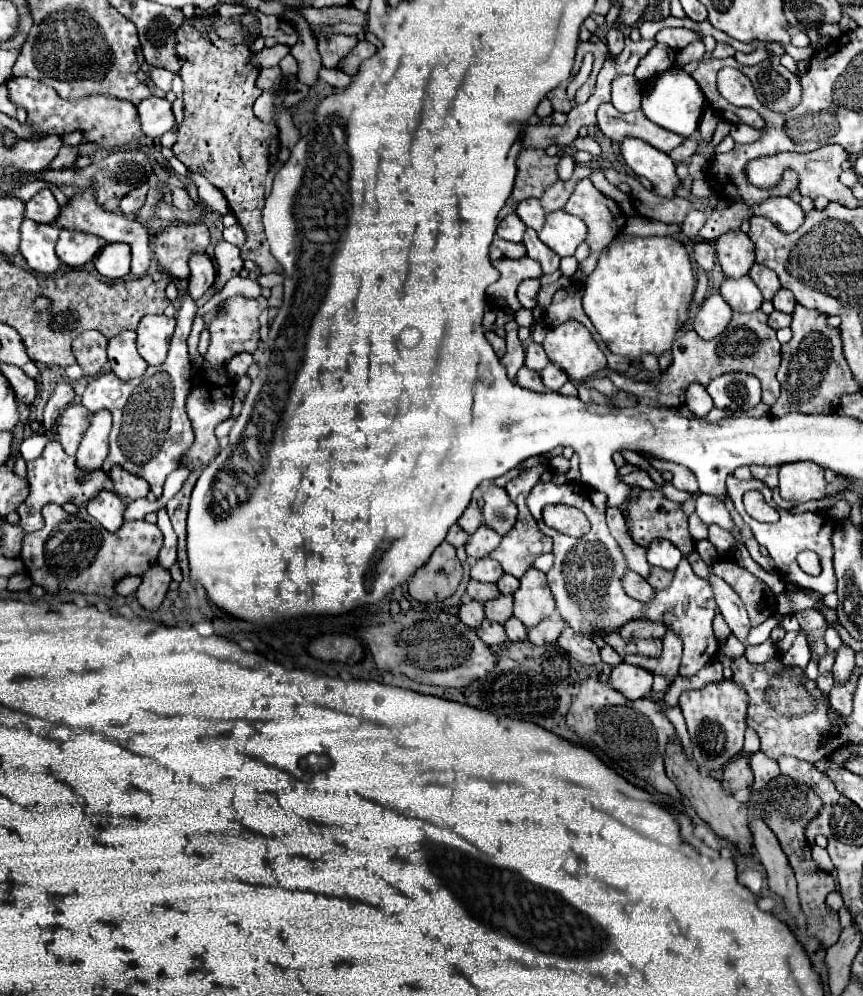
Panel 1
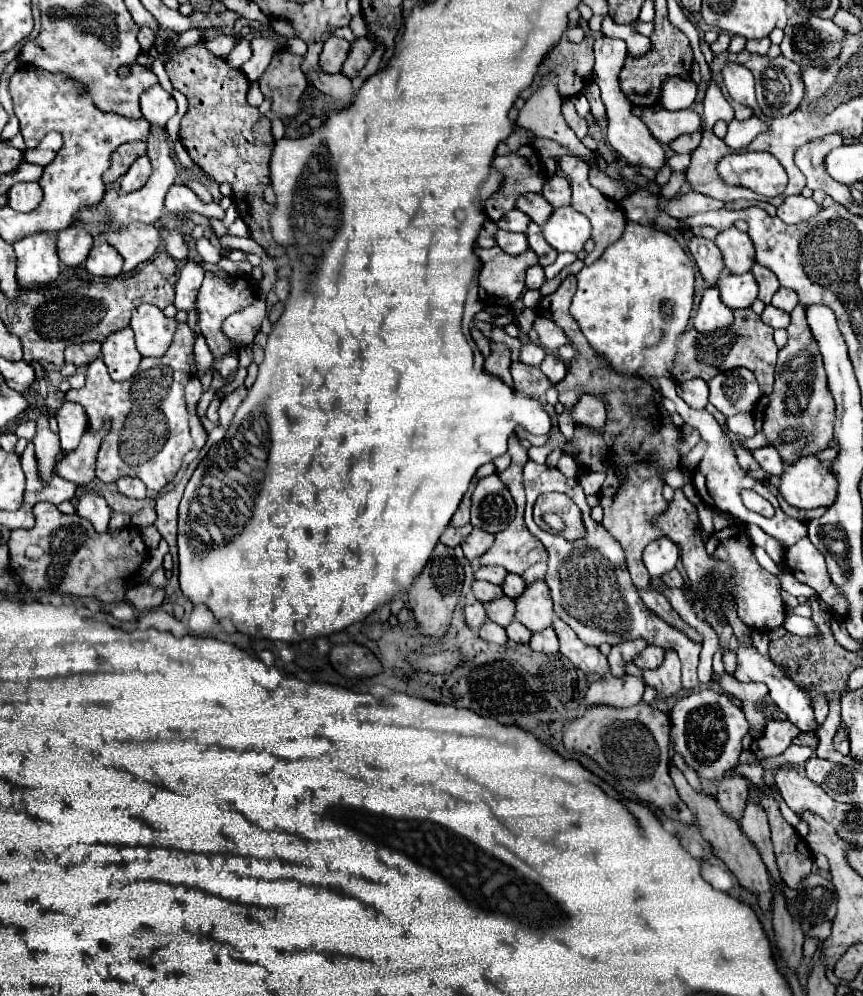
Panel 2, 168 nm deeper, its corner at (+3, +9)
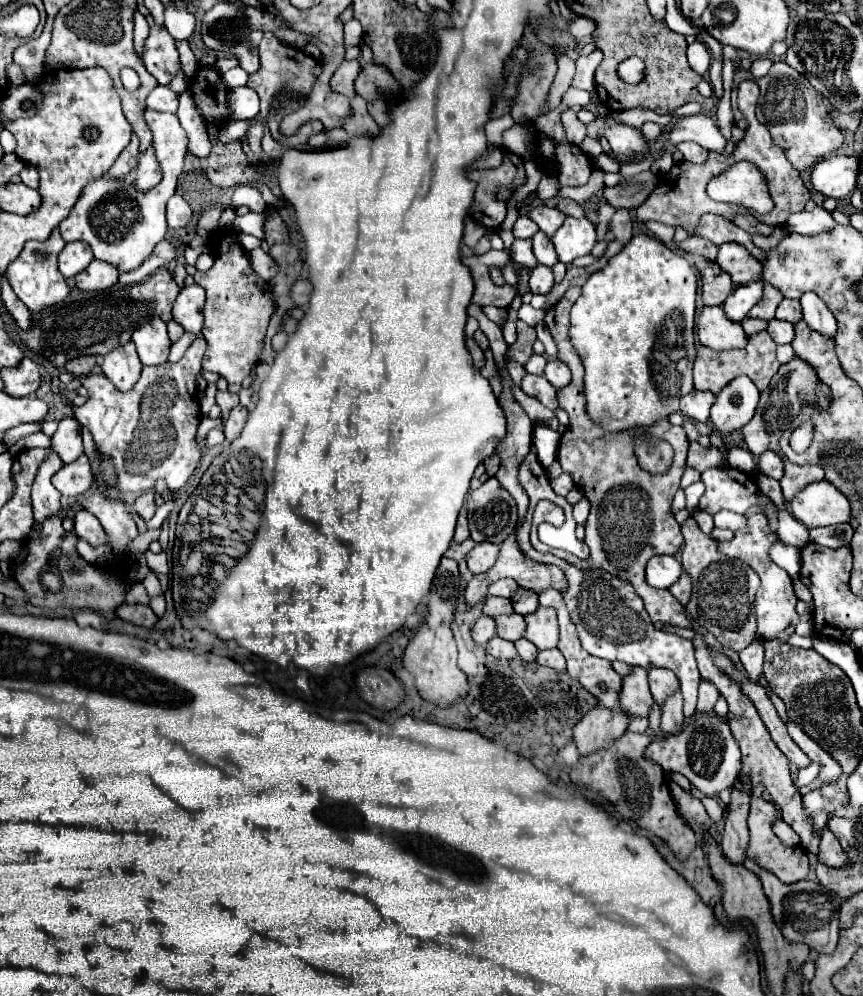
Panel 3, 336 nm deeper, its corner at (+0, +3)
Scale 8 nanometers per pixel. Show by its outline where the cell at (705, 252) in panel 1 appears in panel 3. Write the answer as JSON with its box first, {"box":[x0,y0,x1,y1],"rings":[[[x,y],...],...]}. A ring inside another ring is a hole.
{"box":[703,264,733,306],"rings":[[[707,264],[707,274],[703,272],[703,278],[711,278],[711,282],[703,282],[703,304],[705,306],[721,306],[727,296],[733,292],[733,282],[727,272],[723,272],[717,264]]]}

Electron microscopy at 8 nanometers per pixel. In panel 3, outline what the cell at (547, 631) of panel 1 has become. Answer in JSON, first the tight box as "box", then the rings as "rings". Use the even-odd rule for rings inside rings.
{"box":[537,648,565,672],"rings":[[[557,648],[541,650],[539,656],[537,656],[537,662],[541,666],[547,666],[547,668],[555,670],[555,672],[565,672],[565,658],[563,658],[563,654]]]}

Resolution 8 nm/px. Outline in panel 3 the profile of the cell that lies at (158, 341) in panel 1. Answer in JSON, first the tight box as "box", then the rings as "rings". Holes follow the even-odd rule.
{"box":[133,318,171,366],"rings":[[[153,318],[145,326],[133,332],[133,342],[137,346],[137,354],[143,364],[157,366],[163,364],[169,356],[171,340],[167,336],[167,326],[161,318]]]}

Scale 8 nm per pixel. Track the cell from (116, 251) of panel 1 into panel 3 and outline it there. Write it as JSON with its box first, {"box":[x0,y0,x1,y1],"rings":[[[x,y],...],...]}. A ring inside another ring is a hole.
{"box":[75,260,119,292],"rings":[[[93,260],[83,272],[79,272],[79,276],[75,276],[75,284],[83,292],[105,290],[105,288],[111,288],[117,284],[117,276],[119,276],[117,268],[113,268],[107,262]]]}

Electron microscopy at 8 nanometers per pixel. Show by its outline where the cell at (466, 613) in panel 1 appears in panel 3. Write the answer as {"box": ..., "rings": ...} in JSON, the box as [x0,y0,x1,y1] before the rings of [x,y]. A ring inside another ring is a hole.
{"box":[471,616,495,646],"rings":[[[481,616],[481,618],[475,622],[471,634],[473,634],[473,640],[475,640],[477,644],[483,644],[483,646],[485,646],[487,640],[491,640],[491,638],[495,636],[495,620],[493,620],[493,618],[487,618],[487,616]]]}

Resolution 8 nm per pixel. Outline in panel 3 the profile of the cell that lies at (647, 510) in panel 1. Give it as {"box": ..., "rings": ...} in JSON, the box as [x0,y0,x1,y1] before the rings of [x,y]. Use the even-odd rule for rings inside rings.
{"box":[681,518,759,652],"rings":[[[689,518],[681,526],[681,532],[685,538],[681,550],[681,564],[693,580],[693,594],[687,604],[687,612],[701,628],[713,634],[725,650],[741,652],[757,638],[753,600],[759,588],[759,576],[745,562],[721,556],[721,552],[717,550],[717,542],[711,536],[703,534],[693,518]]]}

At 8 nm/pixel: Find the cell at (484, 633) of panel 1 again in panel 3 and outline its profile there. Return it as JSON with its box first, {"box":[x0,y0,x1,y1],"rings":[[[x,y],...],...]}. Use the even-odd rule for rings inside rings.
{"box":[487,636,517,660],"rings":[[[493,636],[489,642],[487,642],[487,652],[497,658],[497,660],[513,660],[517,658],[517,652],[515,652],[515,646],[499,636]]]}

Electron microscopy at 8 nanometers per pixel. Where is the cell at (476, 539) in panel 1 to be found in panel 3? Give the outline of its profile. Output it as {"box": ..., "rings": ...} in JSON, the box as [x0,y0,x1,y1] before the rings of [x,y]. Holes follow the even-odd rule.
{"box":[467,542,499,574],"rings":[[[481,542],[475,544],[475,548],[467,554],[467,566],[473,574],[483,574],[487,572],[499,556],[499,546],[491,542]]]}

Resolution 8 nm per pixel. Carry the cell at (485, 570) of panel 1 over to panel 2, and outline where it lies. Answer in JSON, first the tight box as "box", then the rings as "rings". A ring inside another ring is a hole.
{"box":[474,564,506,584],"rings":[[[480,564],[474,566],[476,580],[488,580],[492,584],[502,584],[504,576],[506,576],[506,570],[500,566],[480,566]]]}

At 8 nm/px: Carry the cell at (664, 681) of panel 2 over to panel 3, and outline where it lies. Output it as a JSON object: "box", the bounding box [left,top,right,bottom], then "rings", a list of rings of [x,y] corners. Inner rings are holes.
{"box":[661,690,685,736],"rings":[[[677,690],[671,698],[667,698],[665,706],[661,708],[661,730],[667,736],[673,736],[675,732],[681,732],[685,724],[683,716],[683,698],[681,692]]]}

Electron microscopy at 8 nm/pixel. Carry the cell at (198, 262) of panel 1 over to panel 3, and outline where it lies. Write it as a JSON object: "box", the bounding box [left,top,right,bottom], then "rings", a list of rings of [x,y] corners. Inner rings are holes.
{"box":[173,284,205,334],"rings":[[[193,284],[179,292],[173,304],[173,320],[185,328],[185,332],[199,334],[203,328],[203,304],[205,292],[201,286]]]}

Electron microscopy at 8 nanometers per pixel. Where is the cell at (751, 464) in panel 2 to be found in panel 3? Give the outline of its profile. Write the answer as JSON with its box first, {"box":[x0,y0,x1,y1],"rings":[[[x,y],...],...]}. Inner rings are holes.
{"box":[685,442,721,472],"rings":[[[691,442],[685,466],[699,472],[711,466],[721,466],[721,450],[715,446],[701,446],[699,442]]]}

